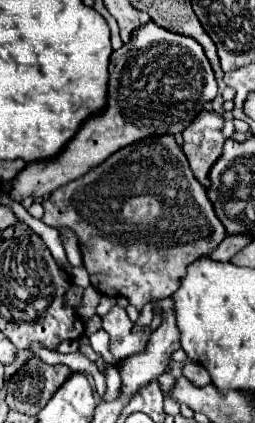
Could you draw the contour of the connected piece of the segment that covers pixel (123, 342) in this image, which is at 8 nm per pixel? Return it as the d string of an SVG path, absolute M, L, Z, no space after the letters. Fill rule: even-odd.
M114 306L102 318L102 328L110 336L110 352L116 358L126 358L126 356L138 354L142 348L146 348L148 334L146 332L132 332L134 322L128 318L126 310L120 306Z

